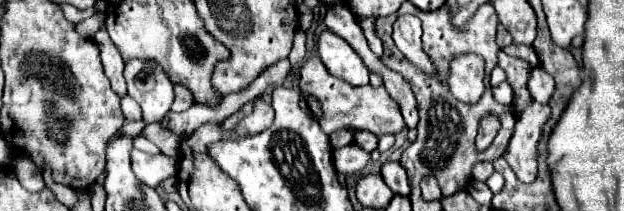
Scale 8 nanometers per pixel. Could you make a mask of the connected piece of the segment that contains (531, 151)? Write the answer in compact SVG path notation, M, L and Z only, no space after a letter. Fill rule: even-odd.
M533 102L527 110L521 112L515 124L515 132L509 140L505 160L515 170L521 182L533 182L537 174L537 146L543 136L543 126L551 116L549 104Z

